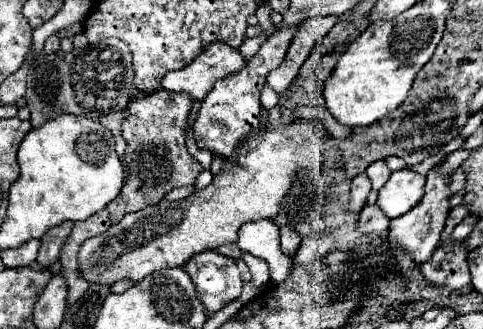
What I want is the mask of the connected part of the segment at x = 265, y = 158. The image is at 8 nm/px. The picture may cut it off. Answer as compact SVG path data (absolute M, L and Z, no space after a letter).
M296 122L262 130L256 138L244 142L232 160L224 160L224 170L212 184L182 200L162 200L134 214L126 214L104 234L86 240L78 252L82 276L88 282L114 284L122 278L140 282L150 272L164 266L182 266L202 250L216 250L220 244L236 242L238 228L244 222L272 218L278 202L288 192L300 168L320 168L326 128L318 122Z

